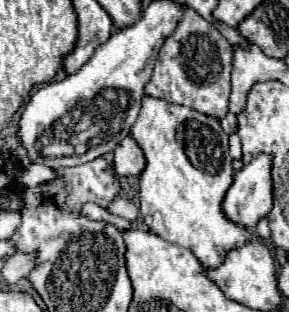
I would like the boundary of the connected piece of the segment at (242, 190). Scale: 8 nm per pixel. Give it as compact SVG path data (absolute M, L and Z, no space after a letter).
M257 155L249 165L245 165L241 171L235 173L231 187L225 193L223 199L223 213L229 221L233 221L239 227L255 229L257 221L265 217L273 207L273 187L271 187L271 157L269 155Z

